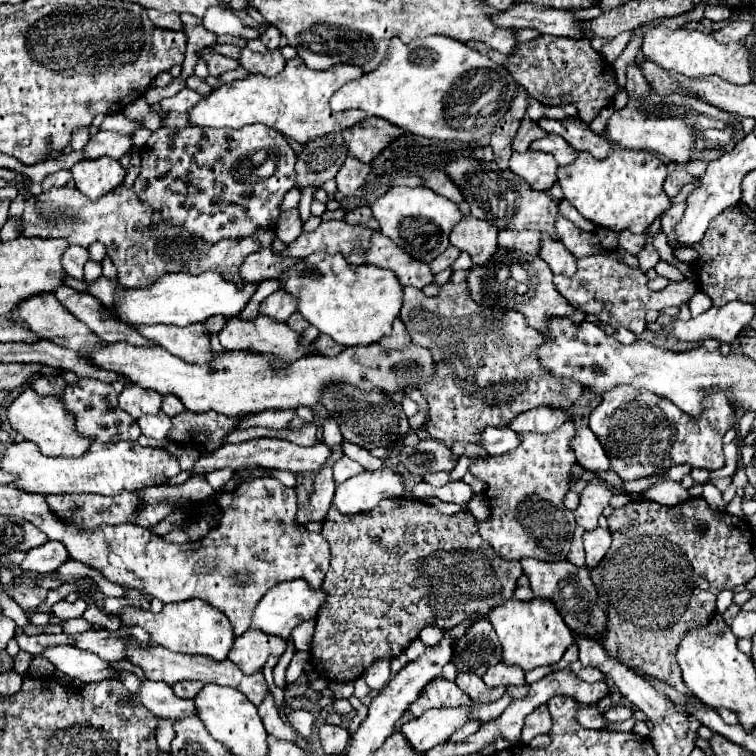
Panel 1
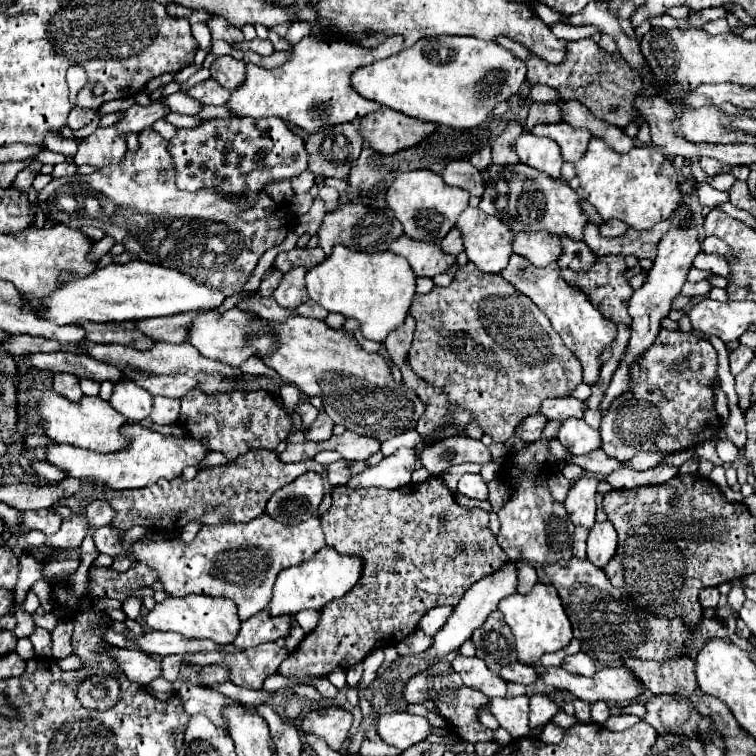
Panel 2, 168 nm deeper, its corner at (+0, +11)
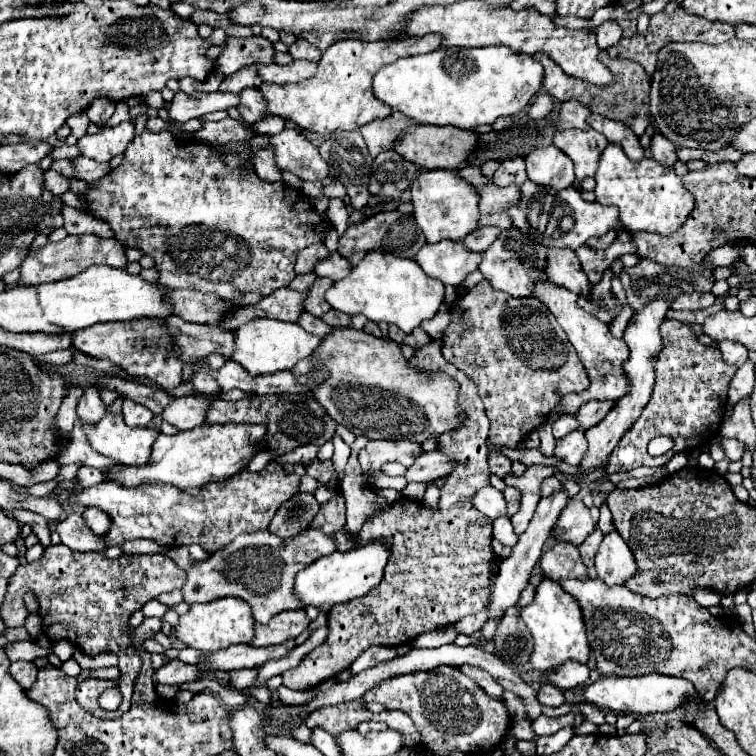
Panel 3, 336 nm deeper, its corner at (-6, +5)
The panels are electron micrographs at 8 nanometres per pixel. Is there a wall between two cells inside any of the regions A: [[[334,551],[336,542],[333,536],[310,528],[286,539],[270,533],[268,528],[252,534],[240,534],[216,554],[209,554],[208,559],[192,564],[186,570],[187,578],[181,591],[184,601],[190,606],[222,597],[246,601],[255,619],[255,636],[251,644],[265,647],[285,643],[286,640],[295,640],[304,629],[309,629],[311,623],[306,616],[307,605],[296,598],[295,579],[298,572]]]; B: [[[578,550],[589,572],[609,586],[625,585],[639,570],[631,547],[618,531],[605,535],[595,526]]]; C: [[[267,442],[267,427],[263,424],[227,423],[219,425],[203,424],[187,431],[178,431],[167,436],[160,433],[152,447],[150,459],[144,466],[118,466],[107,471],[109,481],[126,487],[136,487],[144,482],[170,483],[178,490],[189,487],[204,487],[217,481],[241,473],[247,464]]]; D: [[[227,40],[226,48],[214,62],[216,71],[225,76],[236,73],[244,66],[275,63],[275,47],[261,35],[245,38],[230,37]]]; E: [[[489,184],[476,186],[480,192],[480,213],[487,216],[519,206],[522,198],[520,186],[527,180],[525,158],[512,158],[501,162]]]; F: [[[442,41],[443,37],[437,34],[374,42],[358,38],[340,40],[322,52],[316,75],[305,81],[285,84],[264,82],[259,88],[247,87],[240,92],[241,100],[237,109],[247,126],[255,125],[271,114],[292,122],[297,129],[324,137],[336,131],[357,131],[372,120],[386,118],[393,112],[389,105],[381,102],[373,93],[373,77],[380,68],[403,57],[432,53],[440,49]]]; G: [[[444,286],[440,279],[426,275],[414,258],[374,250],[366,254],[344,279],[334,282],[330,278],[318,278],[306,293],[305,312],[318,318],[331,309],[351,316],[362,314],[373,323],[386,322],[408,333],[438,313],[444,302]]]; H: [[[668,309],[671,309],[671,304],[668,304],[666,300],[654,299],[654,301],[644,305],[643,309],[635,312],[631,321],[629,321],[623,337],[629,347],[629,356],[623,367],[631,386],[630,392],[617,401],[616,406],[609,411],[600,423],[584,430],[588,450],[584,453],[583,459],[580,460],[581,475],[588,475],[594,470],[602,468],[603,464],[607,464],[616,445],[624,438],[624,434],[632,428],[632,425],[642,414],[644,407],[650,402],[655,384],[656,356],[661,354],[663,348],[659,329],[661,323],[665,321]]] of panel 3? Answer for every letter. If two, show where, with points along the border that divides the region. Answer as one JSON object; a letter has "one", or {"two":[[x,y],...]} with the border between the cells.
{"A":{"two":[[304,609],[281,610],[266,623],[255,623]]},"B":{"two":[[604,534],[594,555],[594,573]]},"C":"one","D":"one","E":{"two":[[490,182],[501,187],[509,184],[517,184],[519,186]]},"F":{"two":[[259,87],[267,101],[266,110],[269,113]]},"G":{"two":[[334,283],[324,293],[325,300],[332,308]]},"H":"one"}

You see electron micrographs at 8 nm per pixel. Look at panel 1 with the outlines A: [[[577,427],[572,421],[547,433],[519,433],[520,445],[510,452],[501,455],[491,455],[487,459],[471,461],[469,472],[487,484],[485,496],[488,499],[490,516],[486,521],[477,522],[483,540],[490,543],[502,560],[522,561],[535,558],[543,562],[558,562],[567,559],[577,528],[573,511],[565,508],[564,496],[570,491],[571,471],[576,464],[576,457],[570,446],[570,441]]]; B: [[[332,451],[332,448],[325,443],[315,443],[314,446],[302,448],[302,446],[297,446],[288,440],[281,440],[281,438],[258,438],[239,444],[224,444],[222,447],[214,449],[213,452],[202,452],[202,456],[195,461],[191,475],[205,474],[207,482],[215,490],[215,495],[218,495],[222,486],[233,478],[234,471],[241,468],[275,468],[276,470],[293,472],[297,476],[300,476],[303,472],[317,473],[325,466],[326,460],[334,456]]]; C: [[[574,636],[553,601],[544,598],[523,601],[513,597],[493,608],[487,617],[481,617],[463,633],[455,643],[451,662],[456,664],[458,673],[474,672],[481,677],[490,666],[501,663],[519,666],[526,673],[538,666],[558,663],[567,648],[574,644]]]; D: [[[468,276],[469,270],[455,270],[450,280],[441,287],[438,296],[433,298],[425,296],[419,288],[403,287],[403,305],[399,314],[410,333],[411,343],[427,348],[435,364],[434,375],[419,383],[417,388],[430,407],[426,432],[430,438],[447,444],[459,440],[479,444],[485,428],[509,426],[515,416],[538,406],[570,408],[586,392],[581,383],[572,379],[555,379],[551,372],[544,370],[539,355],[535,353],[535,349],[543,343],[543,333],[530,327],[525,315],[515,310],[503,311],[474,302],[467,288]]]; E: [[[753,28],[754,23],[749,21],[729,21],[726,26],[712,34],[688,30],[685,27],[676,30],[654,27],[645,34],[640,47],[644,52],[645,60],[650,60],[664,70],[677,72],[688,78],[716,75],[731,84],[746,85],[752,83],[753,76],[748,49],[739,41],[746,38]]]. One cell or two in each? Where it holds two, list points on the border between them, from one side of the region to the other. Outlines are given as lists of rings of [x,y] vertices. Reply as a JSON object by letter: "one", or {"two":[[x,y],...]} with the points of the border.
{"A":"one","B":{"two":[[234,470],[230,467],[221,467],[205,474]]},"C":{"two":[[487,616],[501,646],[503,662]]},"D":"one","E":{"two":[[712,34],[717,41],[738,41]]}}

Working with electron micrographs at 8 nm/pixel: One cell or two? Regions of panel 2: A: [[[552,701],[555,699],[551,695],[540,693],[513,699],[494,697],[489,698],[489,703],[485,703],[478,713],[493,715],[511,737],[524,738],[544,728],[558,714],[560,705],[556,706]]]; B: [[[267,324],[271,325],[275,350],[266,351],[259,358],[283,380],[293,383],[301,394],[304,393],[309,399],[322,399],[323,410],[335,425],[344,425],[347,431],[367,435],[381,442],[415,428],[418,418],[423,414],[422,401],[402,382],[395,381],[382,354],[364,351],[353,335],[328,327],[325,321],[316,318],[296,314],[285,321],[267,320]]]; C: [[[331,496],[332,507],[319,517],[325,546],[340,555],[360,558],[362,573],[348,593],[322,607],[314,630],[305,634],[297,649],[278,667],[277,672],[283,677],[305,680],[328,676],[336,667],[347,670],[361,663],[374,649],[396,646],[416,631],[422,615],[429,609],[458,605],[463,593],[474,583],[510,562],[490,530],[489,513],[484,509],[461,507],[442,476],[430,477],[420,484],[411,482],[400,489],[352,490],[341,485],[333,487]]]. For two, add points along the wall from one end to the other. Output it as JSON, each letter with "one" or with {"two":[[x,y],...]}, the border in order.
{"A":{"two":[[529,697],[528,731],[530,733]]},"B":"one","C":"one"}

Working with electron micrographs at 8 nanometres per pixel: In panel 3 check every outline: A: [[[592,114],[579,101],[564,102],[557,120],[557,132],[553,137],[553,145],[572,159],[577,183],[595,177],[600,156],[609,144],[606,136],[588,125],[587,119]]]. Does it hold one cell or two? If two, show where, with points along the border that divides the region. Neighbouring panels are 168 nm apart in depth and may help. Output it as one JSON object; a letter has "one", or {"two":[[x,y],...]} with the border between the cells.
{"A":{"two":[[590,128],[587,130],[580,128],[557,130]]}}

